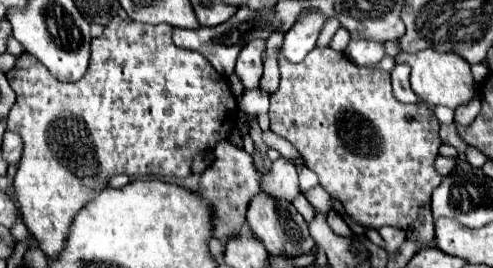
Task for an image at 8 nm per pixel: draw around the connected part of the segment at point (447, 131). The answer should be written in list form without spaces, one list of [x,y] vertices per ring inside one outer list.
[[[454,124],[441,125],[439,129],[439,135],[443,143],[456,147],[460,159],[467,161],[465,149],[468,144],[462,141],[462,139],[459,137]]]

